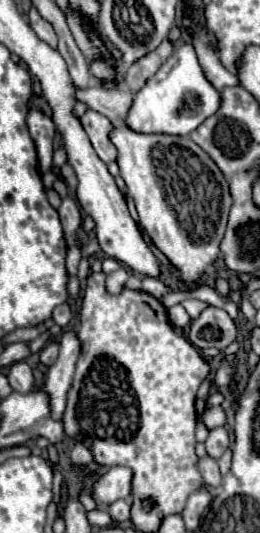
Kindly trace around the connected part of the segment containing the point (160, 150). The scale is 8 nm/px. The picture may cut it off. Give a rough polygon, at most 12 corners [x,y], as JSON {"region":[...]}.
{"region":[[110,135],[138,219],[184,285],[232,195],[188,135]]}

